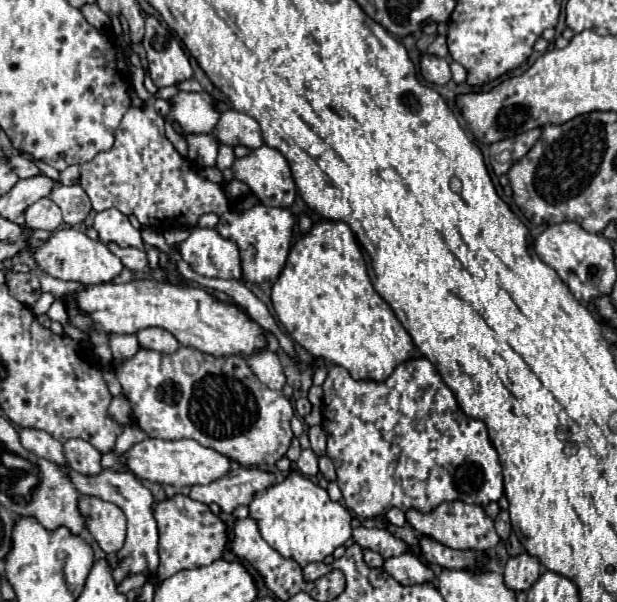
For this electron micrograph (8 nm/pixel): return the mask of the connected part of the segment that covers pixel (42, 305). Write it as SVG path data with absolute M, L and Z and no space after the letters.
M42 293L42 297L40 297L40 299L38 299L30 309L32 309L32 313L34 313L34 315L46 313L46 311L50 309L52 301L54 301L54 295L52 295L52 293Z

